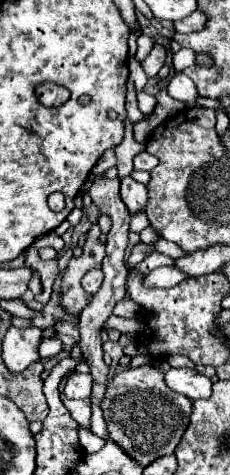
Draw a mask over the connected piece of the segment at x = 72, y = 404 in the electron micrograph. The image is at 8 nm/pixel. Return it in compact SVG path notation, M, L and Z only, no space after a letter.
M60 393L61 400L65 407L69 410L73 419L81 426L90 429L91 403L92 397L83 401L72 401L65 397L64 393Z

